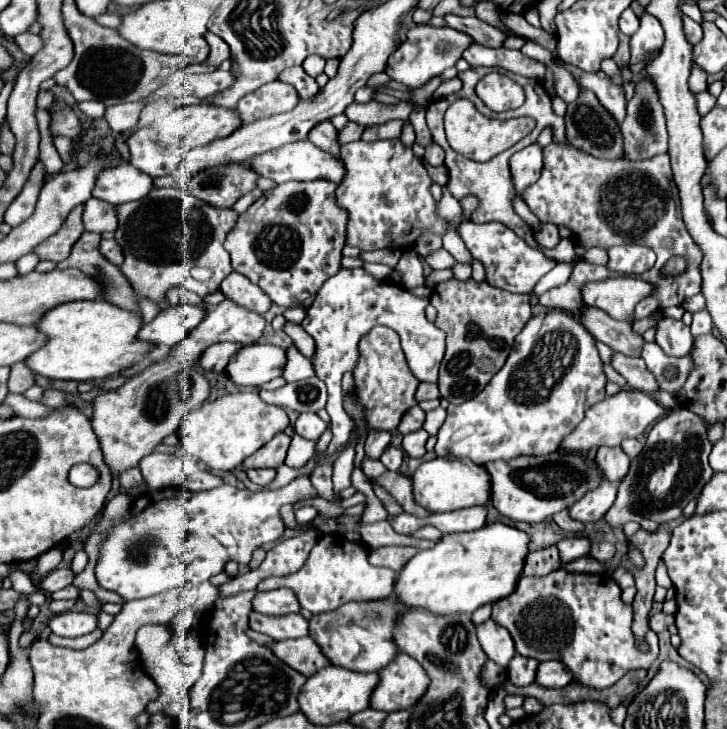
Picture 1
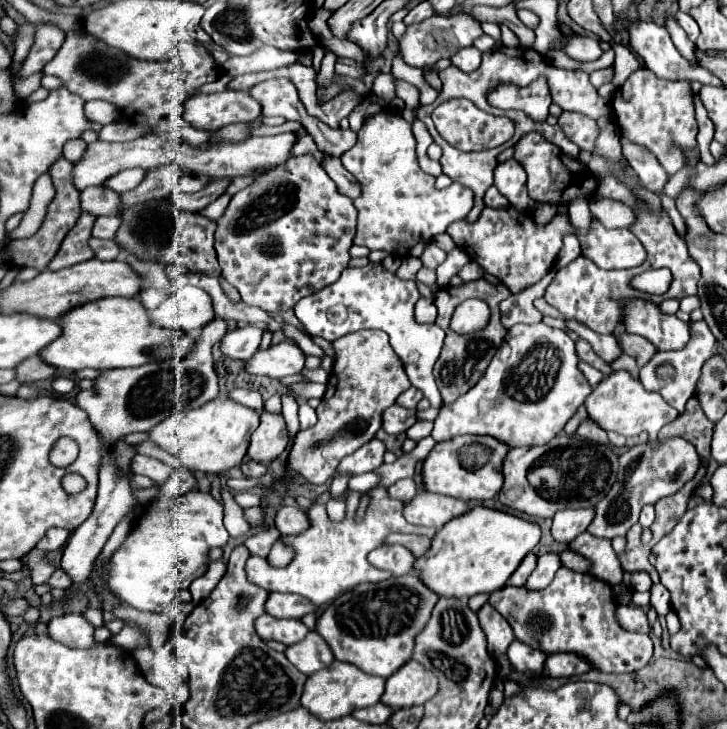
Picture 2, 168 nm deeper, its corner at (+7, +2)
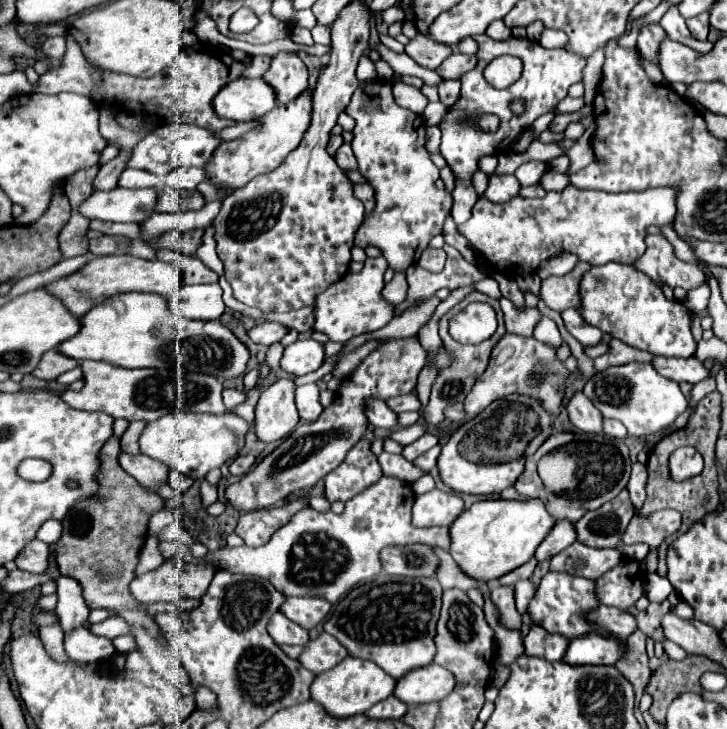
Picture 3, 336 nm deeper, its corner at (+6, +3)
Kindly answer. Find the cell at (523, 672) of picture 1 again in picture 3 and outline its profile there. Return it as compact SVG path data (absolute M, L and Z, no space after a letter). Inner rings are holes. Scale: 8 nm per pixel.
M532 626L528 636L524 638L526 654L530 656L542 656L546 660L562 660L568 650L570 640L564 640L564 636L552 636L550 632L544 632L540 626Z

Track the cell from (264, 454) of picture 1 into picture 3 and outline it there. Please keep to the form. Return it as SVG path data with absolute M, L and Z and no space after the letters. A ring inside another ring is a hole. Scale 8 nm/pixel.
M280 378L262 392L256 408L256 434L260 440L280 440L296 428L298 410L294 392L296 384L292 378Z

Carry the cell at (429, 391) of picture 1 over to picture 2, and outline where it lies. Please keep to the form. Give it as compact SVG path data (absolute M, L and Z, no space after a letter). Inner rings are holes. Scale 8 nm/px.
M409 387L401 397L397 397L397 405L411 409L411 407L415 407L421 399L423 399L423 393L421 393L419 389L415 389L415 387Z

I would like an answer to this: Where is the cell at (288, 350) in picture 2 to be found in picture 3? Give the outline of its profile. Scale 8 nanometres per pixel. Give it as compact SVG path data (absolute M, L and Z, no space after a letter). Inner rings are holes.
M306 338L306 340L294 342L284 350L280 366L292 376L304 376L308 372L318 370L324 364L324 358L326 358L324 344L312 338Z

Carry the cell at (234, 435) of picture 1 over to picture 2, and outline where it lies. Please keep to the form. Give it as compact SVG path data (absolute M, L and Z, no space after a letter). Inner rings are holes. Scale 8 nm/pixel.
M217 397L207 405L191 411L179 411L155 425L149 433L151 441L159 447L167 449L175 455L183 467L189 471L203 471L203 473L223 473L237 465L241 465L251 433L259 427L259 413L255 409L247 409L231 397Z

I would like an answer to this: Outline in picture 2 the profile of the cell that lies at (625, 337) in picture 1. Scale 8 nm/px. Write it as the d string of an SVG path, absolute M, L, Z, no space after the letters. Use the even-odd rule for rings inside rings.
M627 331L617 335L617 343L621 345L625 355L631 355L637 361L639 367L645 365L651 359L651 355L657 351L645 337L639 337L639 335L633 335Z

